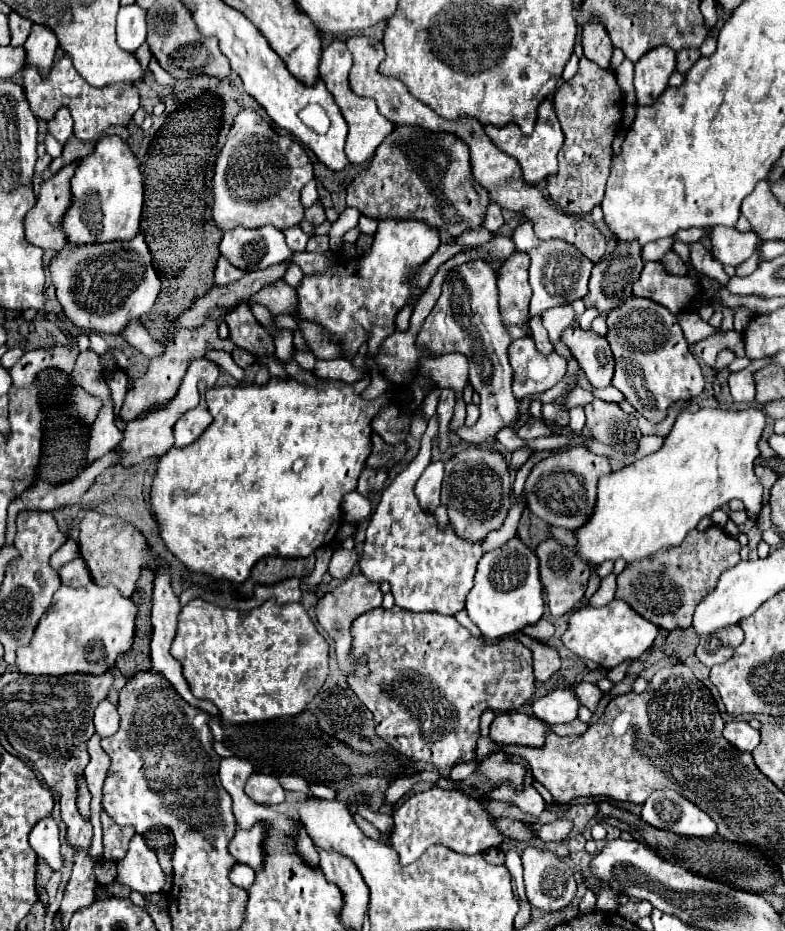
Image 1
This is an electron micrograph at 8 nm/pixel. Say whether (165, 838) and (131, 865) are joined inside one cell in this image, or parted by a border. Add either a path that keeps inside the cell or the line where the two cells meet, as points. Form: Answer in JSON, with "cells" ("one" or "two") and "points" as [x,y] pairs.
{"cells":"two","points":[[143,835],[146,844],[157,854],[159,865],[161,866],[161,869],[163,870],[163,873],[166,876]]}

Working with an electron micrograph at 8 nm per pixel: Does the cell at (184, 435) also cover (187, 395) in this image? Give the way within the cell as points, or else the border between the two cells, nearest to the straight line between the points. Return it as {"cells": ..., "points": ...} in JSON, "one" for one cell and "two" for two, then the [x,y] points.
{"cells":"two","points":[[174,446],[173,427],[175,423],[183,413],[194,409],[199,404],[198,384],[203,381],[206,384],[206,388]]}

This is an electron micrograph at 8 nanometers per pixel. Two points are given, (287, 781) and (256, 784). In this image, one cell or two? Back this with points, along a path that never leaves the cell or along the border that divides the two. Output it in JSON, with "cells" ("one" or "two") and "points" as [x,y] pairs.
{"cells":"two","points":[[272,775],[279,781],[280,785],[286,790]]}

